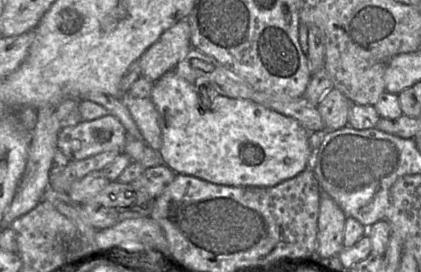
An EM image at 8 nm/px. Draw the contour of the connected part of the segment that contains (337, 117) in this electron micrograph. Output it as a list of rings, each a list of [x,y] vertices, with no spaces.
[[[331,88],[320,100],[317,109],[326,131],[341,129],[348,125],[352,103],[338,89]]]

